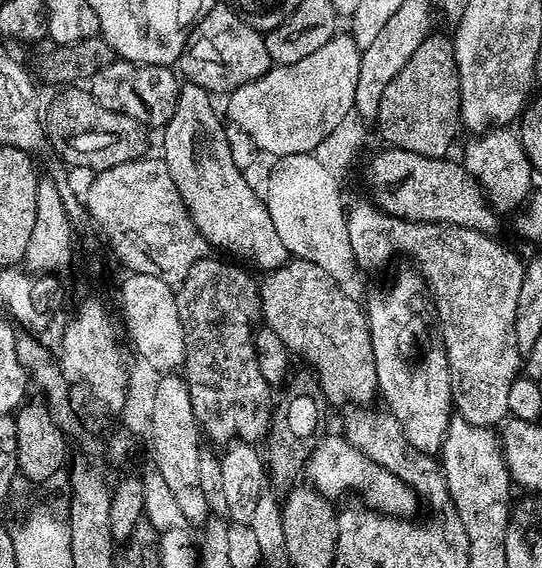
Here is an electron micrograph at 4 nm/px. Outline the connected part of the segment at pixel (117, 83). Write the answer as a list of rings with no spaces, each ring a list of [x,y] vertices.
[[[115,59],[111,65],[101,67],[89,79],[89,92],[97,103],[101,103],[101,106],[109,108],[110,111],[132,116],[146,127],[153,127],[153,125],[163,127],[169,123],[177,105],[180,86],[181,81],[174,68],[166,65],[134,65],[132,61],[122,59]]]

